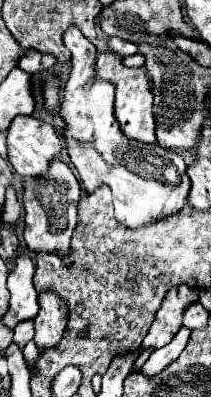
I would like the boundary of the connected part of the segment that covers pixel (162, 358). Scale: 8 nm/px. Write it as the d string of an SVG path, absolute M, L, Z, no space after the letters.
M182 327L182 329L174 335L174 339L172 339L168 345L156 349L156 351L150 355L150 359L142 365L140 371L142 371L144 375L156 375L156 373L164 371L164 369L184 351L184 347L188 345L188 341L190 341L190 329Z

